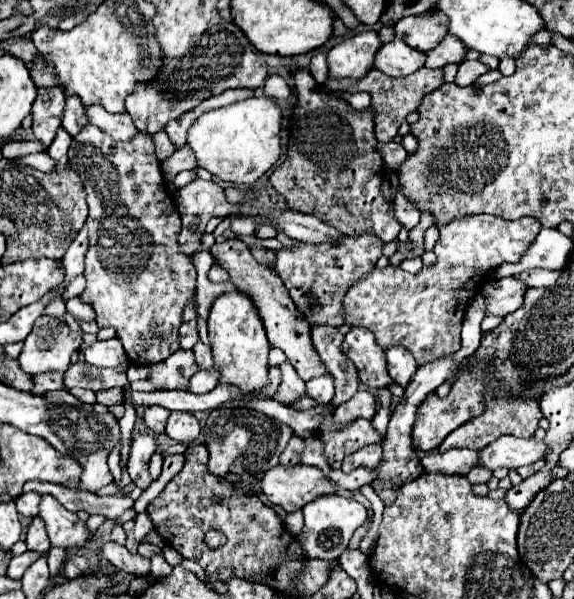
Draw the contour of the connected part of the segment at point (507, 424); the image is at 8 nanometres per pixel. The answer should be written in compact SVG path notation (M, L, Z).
M487 395L487 409L481 417L461 425L457 431L449 433L445 437L445 441L439 445L439 451L449 451L449 449L455 449L455 447L465 447L465 449L481 449L485 447L487 443L495 441L497 437L501 435L515 435L515 437L533 437L533 433L537 431L537 423L539 419L543 417L541 409L539 409L539 403L535 399L529 399L529 397L523 397L523 399L509 399L509 397L503 397L503 399L495 399L493 395Z

